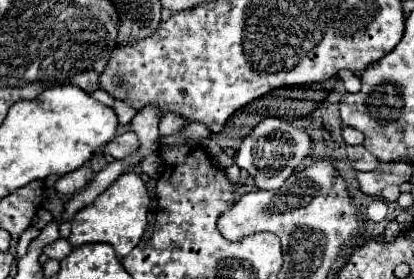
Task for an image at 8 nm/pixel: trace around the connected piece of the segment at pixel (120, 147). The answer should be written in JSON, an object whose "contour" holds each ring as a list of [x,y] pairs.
{"contour":[[[122,130],[122,132],[118,132],[118,134],[106,144],[104,152],[110,154],[110,156],[114,156],[116,160],[122,160],[122,158],[134,154],[134,146],[140,146],[138,136],[136,136],[132,130]]]}

